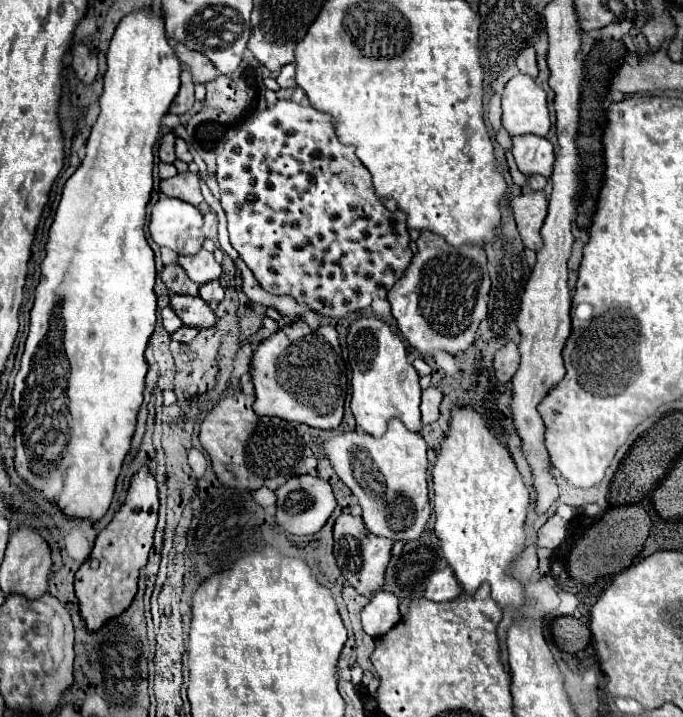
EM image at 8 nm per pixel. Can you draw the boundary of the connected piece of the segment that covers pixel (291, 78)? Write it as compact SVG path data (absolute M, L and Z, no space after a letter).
M285 64L277 76L281 88L295 88L295 64Z

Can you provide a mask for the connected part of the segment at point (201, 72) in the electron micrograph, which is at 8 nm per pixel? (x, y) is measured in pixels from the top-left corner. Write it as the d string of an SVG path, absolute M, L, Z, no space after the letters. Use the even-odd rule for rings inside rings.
M177 44L177 46L175 46L175 52L177 52L179 60L189 66L195 82L207 84L209 80L213 80L213 78L219 76L219 72L217 72L217 68L213 66L213 62L211 62L209 58L201 56L201 52L193 52L193 50L185 48L183 44Z

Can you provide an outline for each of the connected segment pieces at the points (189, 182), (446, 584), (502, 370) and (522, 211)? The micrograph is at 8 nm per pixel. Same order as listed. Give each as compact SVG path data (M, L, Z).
M185 172L185 174L177 174L173 178L161 180L161 192L165 196L189 202L193 206L199 206L205 200L201 194L199 174L193 174L193 172Z
M443 568L439 572L433 572L425 586L425 598L433 602L449 602L461 594L461 588L453 576L451 568Z
M509 342L505 348L501 348L497 354L495 354L495 372L497 372L497 378L501 382L507 382L511 380L511 376L517 372L519 368L519 350L517 350L517 344Z
M525 190L511 200L511 208L525 248L539 250L543 246L539 230L547 216L547 194Z

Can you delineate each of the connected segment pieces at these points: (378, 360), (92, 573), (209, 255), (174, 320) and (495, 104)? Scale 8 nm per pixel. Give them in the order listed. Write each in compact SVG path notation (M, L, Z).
M361 316L347 330L347 348L349 348L349 364L353 368L351 412L357 420L357 426L363 428L365 432L369 432L371 436L381 436L387 430L387 422L391 418L399 418L409 430L419 432L421 430L421 414L419 414L419 400L415 400L415 394L419 394L419 398L421 398L419 374L407 360L407 348L403 344L403 340L383 320L379 320L375 316Z
M143 466L133 474L127 498L105 530L99 532L89 560L75 574L75 592L81 604L81 616L89 630L101 628L109 618L121 614L137 592L139 570L147 564L147 556L153 548L153 534L157 526L159 496L157 480L149 466Z
M203 248L195 256L179 256L177 262L197 284L207 284L221 276L221 264L213 258L213 252L207 252Z
M163 308L163 312L161 312L161 320L163 320L163 328L165 328L169 334L175 332L175 330L179 330L179 328L183 326L181 318L173 312L173 308Z
M493 94L493 98L489 100L489 122L495 132L501 128L501 96L499 94Z

